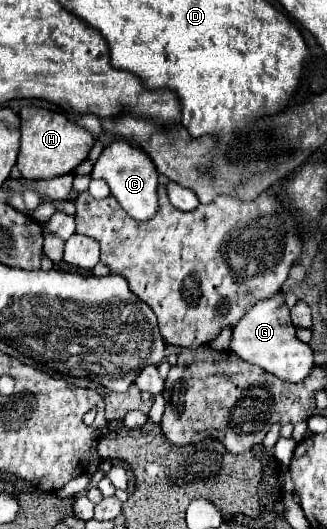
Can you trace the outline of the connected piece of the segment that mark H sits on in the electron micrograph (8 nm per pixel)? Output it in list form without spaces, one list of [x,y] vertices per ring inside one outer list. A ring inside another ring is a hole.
[[[24,107],[22,119],[22,145],[18,153],[18,169],[24,179],[50,179],[74,171],[90,153],[94,137],[84,127],[70,121],[64,113],[46,111],[36,107]]]

